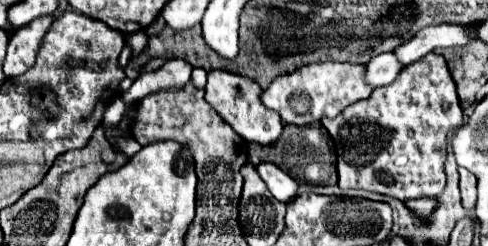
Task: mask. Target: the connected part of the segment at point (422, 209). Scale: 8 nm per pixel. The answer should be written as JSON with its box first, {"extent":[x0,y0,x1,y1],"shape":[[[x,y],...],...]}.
{"extent":[406,197,436,217],"shape":[[[418,197],[418,199],[410,199],[406,201],[406,205],[420,217],[428,217],[434,207],[436,207],[436,199],[434,197]]]}

